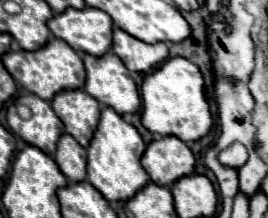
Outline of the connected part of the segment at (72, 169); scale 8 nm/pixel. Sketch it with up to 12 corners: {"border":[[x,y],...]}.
{"border":[[70,133],[54,159],[70,181],[86,179],[86,149]]}

